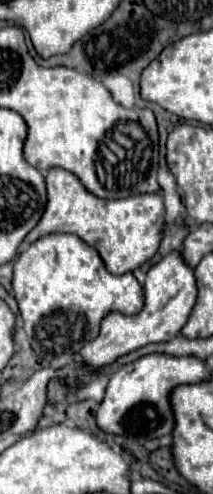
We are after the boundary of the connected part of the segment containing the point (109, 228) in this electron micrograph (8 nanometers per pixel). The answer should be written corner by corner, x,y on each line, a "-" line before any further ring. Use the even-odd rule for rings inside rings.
50,168
46,176
46,188
48,206
44,210
44,216
38,222
38,226
26,236
26,240
20,246
20,252
24,252
32,242
46,234
70,232
94,246
102,256
108,272
112,274
132,272
158,252
158,246
164,236
162,230
166,216
162,194
138,194
118,200
104,200
90,194
82,186
82,182
64,168

